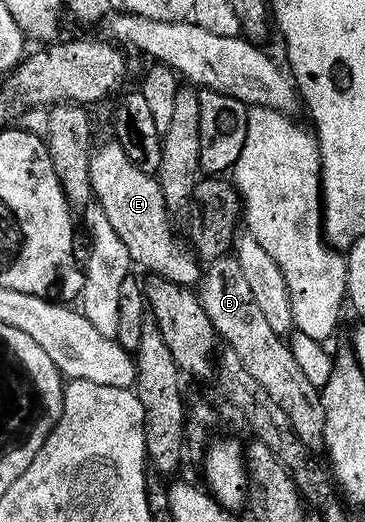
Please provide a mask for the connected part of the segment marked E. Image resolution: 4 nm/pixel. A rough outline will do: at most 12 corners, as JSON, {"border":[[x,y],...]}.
{"border":[[115,139],[91,187],[134,266],[193,287],[203,265],[173,234],[161,182]]}

